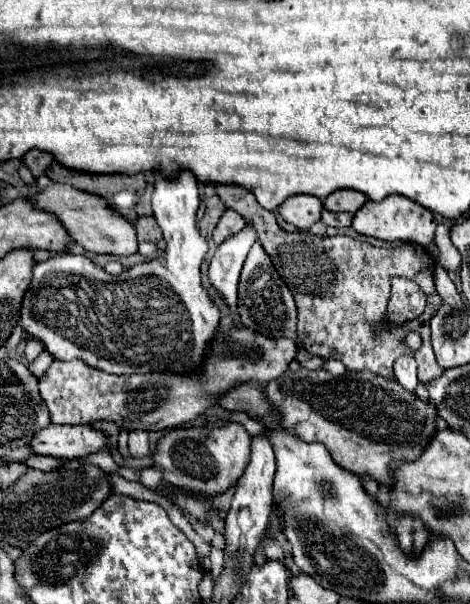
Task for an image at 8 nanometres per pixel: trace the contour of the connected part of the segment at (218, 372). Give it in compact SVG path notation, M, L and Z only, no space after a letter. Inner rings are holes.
M238 328L232 334L218 334L206 354L204 370L198 376L176 374L134 374L130 378L92 370L80 360L52 362L38 380L50 420L66 424L92 424L98 420L118 422L120 428L132 430L166 430L194 420L200 412L214 406L214 400L240 382L268 384L280 378L296 358L296 342L290 338L266 338L254 330Z

